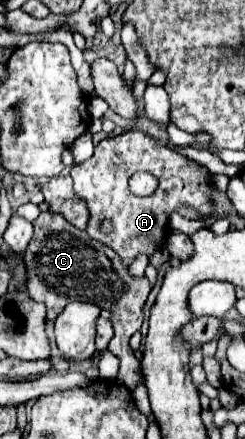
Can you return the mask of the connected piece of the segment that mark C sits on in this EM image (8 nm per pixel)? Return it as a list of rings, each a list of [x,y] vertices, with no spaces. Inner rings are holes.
[[[52,211],[40,213],[40,217],[34,221],[34,235],[22,255],[22,261],[26,269],[26,293],[34,301],[46,305],[48,323],[54,321],[56,315],[60,315],[72,301],[96,303],[100,309],[110,309],[114,337],[108,349],[120,359],[116,381],[130,391],[144,383],[140,361],[134,357],[128,339],[142,327],[142,307],[150,293],[148,279],[130,279],[128,269],[122,267],[122,261],[114,251],[102,247],[102,243],[94,243],[94,239],[88,239],[84,229],[70,225],[62,215]]]

